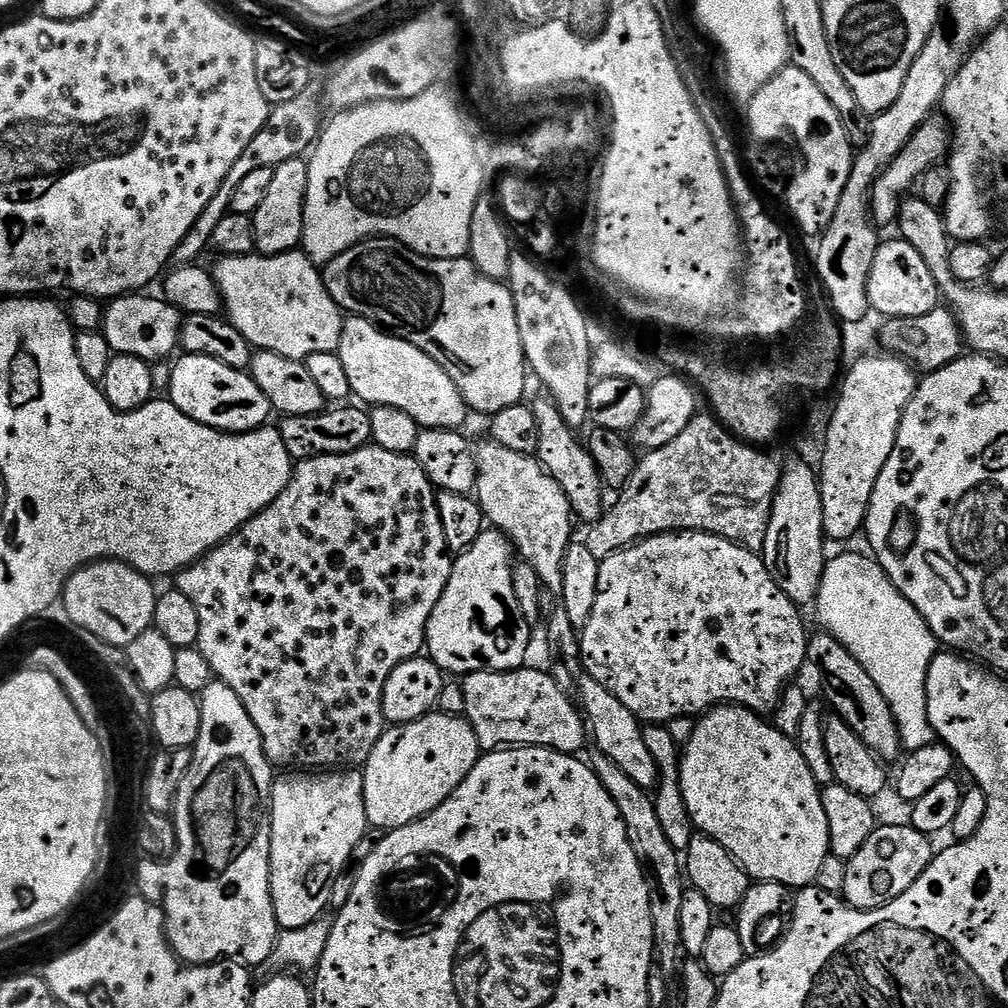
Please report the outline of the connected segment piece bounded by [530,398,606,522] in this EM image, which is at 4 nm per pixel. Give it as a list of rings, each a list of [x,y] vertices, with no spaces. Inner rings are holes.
[[[543,399],[531,401],[530,404],[534,414],[534,422],[538,422],[538,446],[536,447],[535,455],[542,463],[545,471],[557,480],[558,486],[565,492],[571,511],[579,519],[581,516],[582,519],[588,520],[587,522],[595,522],[606,511],[606,503],[604,504],[606,489],[598,470],[594,466],[594,458],[581,441],[579,444],[572,437],[575,436],[574,430],[562,418],[562,414],[557,410],[555,403],[551,399]]]

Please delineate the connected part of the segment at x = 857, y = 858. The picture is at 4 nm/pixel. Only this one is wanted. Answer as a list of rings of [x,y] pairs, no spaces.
[[[881,823],[870,838],[862,842],[862,850],[846,861],[848,869],[842,896],[851,908],[867,910],[888,904],[910,890],[926,866],[930,866],[934,855],[933,841],[918,829],[904,824]]]

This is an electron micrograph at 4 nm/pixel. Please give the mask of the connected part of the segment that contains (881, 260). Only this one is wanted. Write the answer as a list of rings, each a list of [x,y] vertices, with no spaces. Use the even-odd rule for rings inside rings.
[[[899,238],[885,239],[876,248],[866,294],[869,309],[877,312],[880,318],[918,318],[922,314],[930,314],[930,310],[937,308],[942,300],[940,287],[934,282],[934,274],[930,274],[922,254],[918,254],[910,242]]]

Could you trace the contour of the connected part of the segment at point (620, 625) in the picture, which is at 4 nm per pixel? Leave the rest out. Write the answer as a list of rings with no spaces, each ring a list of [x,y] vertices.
[[[663,532],[661,536],[649,536],[647,540],[641,540],[631,544],[628,548],[621,548],[619,552],[611,552],[609,556],[600,561],[600,569],[598,570],[598,594],[594,598],[594,610],[590,610],[590,622],[586,622],[586,626],[580,632],[580,659],[582,668],[589,676],[593,676],[598,682],[602,682],[602,686],[606,686],[606,690],[610,690],[610,694],[614,694],[614,698],[618,698],[618,702],[622,702],[622,706],[626,706],[626,710],[630,710],[635,714],[637,720],[647,724],[665,725],[667,726],[674,718],[682,718],[683,716],[699,717],[710,708],[717,707],[721,704],[739,704],[742,708],[748,708],[757,714],[772,714],[776,711],[776,704],[780,700],[784,689],[793,683],[792,680],[796,676],[796,671],[808,660],[808,641],[810,632],[804,629],[804,620],[800,617],[801,609],[790,598],[786,598],[786,594],[782,594],[782,590],[778,586],[778,582],[774,582],[774,578],[770,578],[770,570],[766,570],[763,555],[746,550],[741,544],[730,542],[721,536],[711,536],[705,532]]]

